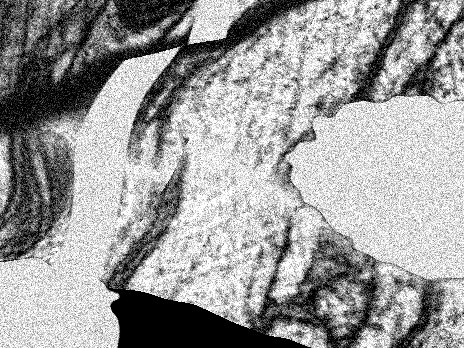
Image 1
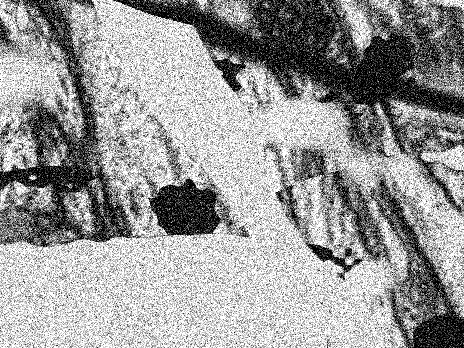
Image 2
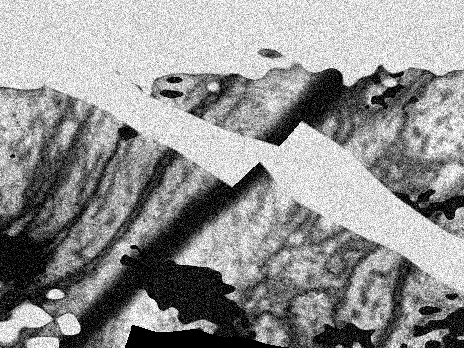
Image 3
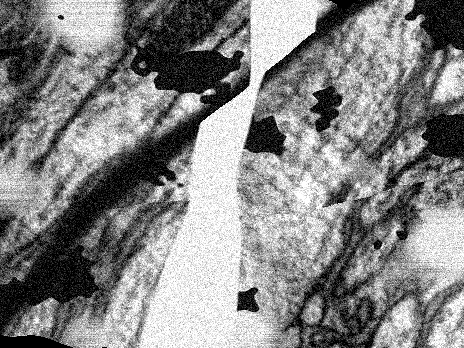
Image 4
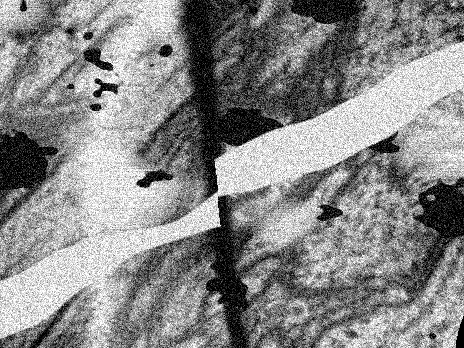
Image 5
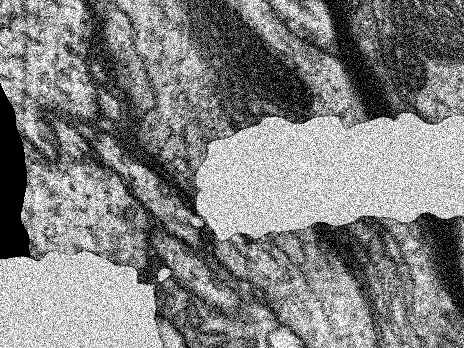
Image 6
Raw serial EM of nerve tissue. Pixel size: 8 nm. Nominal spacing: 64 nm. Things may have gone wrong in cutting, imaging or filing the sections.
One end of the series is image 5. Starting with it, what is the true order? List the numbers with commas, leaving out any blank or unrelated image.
5, 6, 4, 3, 1, 2

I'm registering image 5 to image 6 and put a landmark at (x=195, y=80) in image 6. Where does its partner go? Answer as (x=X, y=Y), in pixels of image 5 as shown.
(x=251, y=59)

